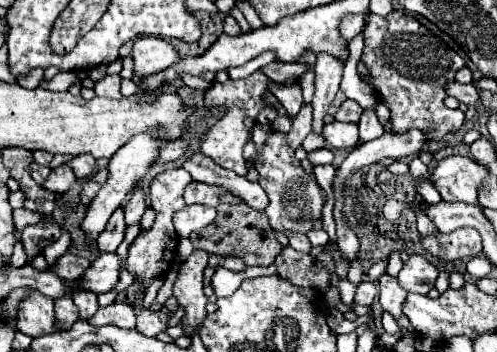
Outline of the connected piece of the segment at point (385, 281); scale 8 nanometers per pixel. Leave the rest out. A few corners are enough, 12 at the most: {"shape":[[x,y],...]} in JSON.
{"shape":[[387,272],[379,276],[379,302],[403,334],[413,328],[401,312],[407,292]]}

